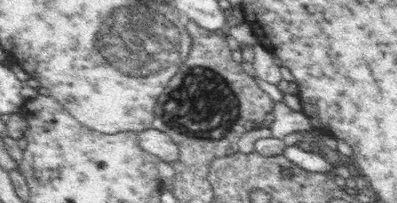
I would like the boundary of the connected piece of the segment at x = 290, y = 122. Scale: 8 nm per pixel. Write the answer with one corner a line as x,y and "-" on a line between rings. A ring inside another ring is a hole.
273,102
272,112
275,119
273,119
269,128
272,137
277,137
277,139
282,139
289,133
315,129
311,120
302,111
291,110
285,102

